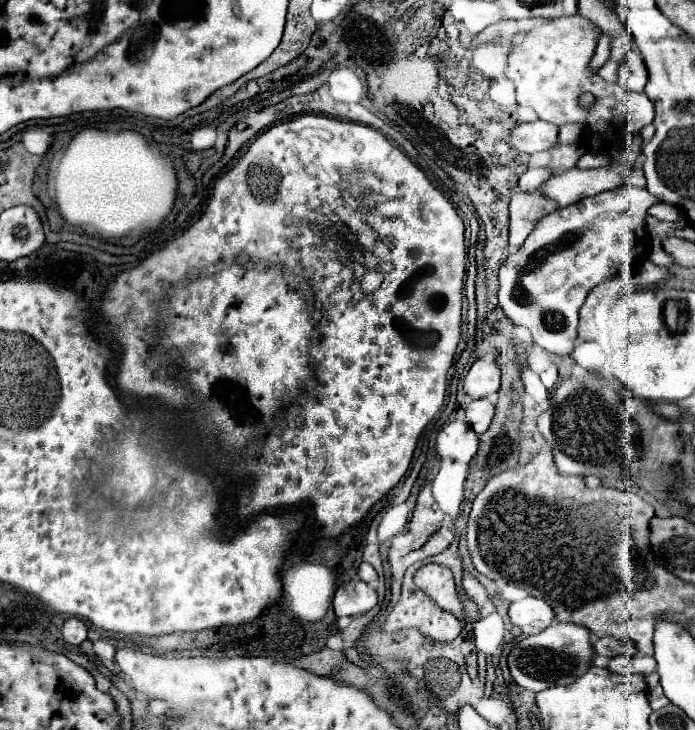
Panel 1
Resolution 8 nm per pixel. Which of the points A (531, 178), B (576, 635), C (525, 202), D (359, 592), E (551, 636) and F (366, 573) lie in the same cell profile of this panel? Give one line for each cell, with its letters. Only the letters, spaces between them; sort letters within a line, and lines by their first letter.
A
B E
C
D
F

